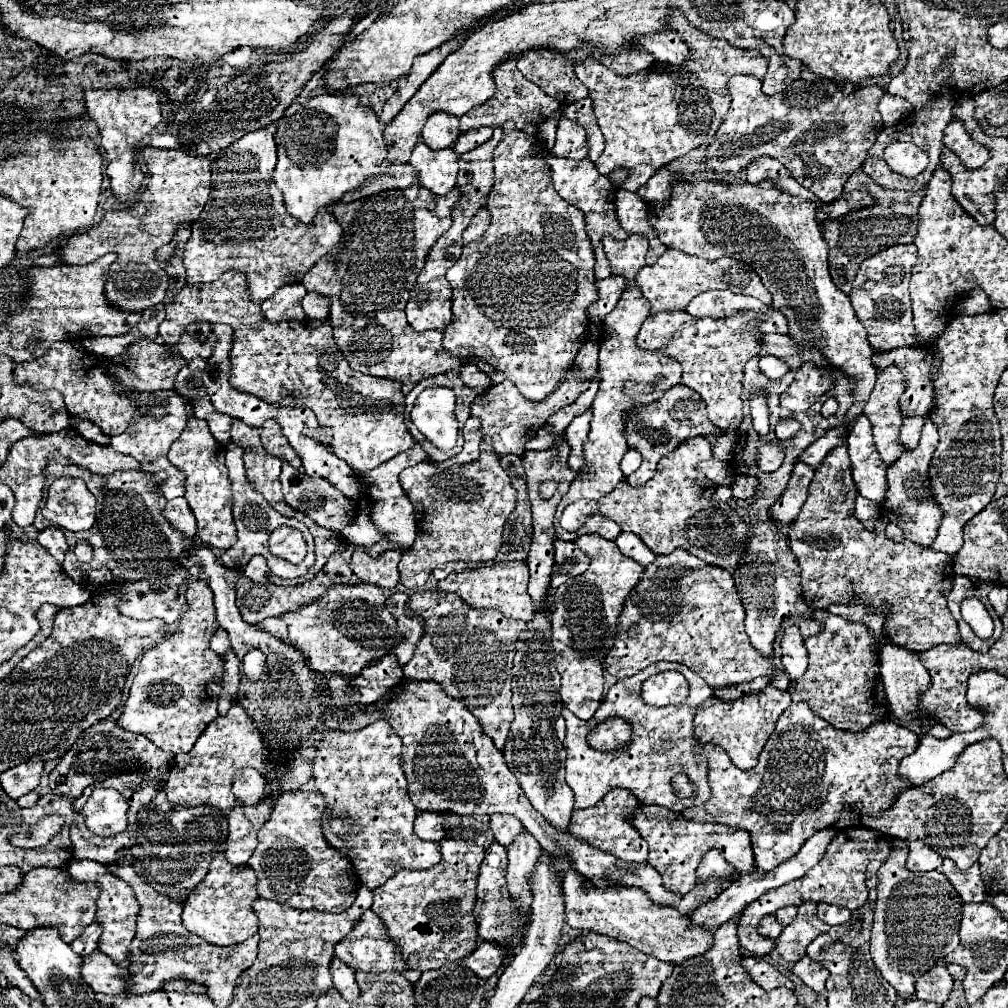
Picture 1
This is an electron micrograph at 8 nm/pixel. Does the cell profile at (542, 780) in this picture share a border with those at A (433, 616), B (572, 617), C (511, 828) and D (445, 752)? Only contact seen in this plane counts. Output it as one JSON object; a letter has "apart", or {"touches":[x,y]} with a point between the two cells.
{"A":{"touches":[510,723]},"B":{"touches":[555,663]},"C":"apart","D":{"touches":[528,797]}}

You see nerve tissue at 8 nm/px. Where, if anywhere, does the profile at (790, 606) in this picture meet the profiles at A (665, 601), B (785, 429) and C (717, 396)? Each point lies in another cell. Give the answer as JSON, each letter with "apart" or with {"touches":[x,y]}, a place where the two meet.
{"A":{"touches":[744,624]},"B":{"touches":[787,419]},"C":{"touches":[742,382]}}

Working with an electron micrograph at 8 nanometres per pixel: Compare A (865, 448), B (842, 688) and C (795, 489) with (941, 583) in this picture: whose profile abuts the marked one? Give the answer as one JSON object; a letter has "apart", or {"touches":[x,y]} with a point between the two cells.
{"A":{"touches":[850,468]},"B":{"touches":[818,609]},"C":{"touches":[804,502]}}

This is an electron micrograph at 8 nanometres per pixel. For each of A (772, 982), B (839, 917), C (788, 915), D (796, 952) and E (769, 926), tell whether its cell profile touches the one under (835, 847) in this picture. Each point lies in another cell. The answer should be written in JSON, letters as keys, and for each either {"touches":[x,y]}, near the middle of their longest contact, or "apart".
{"A":{"touches":[753,954]},"B":{"touches":[836,905]},"C":{"touches":[785,907]},"D":{"touches":[808,901]},"E":{"touches":[758,926]}}

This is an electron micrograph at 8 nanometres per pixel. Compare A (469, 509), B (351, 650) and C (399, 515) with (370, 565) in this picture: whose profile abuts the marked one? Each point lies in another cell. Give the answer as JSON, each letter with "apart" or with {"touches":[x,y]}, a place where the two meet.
{"A":{"touches":[398,564]},"B":{"touches":[374,585]},"C":{"touches":[384,551]}}

